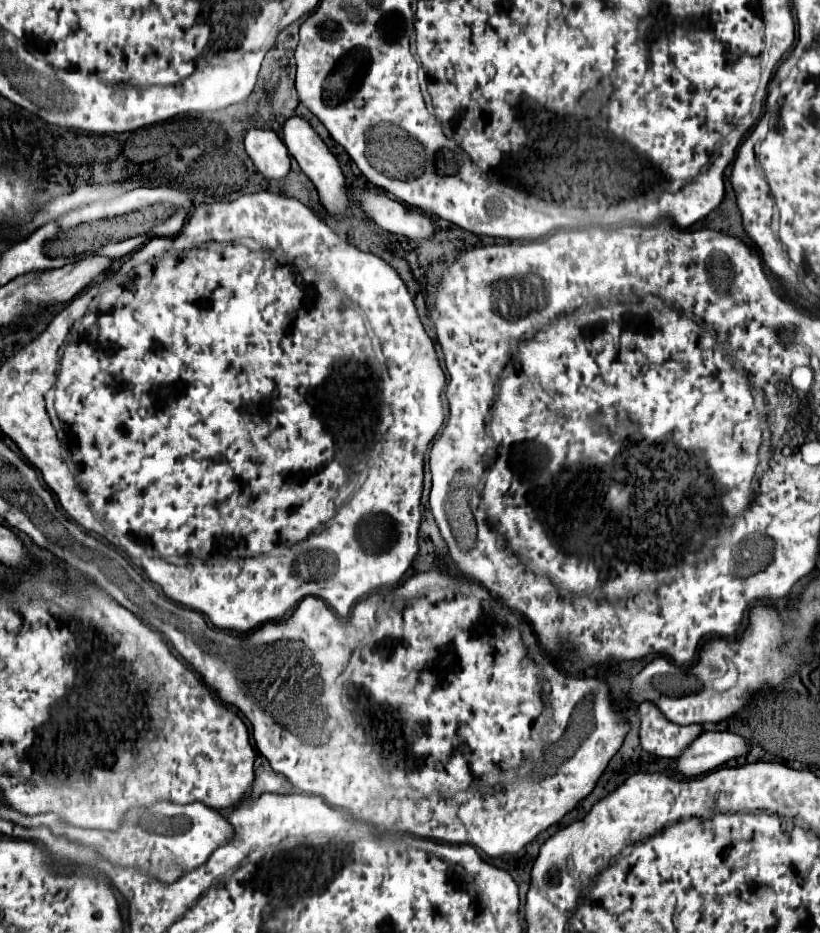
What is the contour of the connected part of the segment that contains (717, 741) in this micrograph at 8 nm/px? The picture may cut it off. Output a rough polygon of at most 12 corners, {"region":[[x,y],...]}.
{"region":[[702,733],[680,757],[686,777],[708,773],[750,751],[736,733]]}

